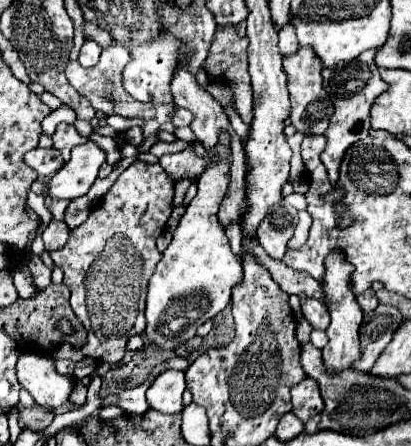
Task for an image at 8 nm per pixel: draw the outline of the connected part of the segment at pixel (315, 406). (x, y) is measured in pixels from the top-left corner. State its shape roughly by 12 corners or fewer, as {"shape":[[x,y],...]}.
{"shape":[[313,378],[291,388],[293,414],[301,422],[321,414],[323,400]]}

